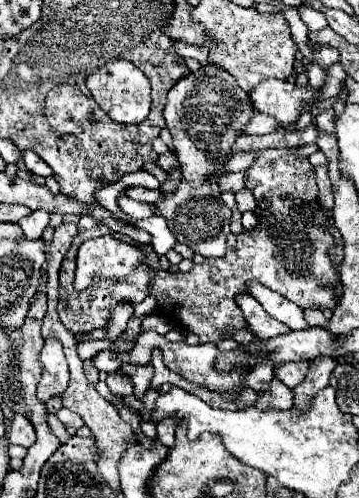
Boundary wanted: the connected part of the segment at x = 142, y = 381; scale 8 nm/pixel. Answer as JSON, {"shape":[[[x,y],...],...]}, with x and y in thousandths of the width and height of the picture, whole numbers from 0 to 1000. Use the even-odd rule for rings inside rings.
{"shape":[[[343,731],[337,735],[337,747],[348,747],[370,771],[376,771],[376,799],[398,799],[404,787],[421,779],[421,759],[426,759],[426,731],[409,731],[409,735],[382,735],[382,731]]]}

